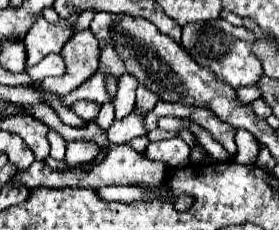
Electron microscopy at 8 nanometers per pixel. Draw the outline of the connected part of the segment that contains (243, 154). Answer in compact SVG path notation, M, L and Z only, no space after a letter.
M238 130L236 132L236 144L238 144L238 152L236 152L234 160L242 162L242 164L254 164L256 158L258 158L256 138L246 130Z

